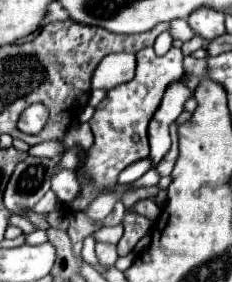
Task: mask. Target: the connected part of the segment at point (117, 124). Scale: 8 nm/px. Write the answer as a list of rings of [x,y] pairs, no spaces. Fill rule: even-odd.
[[[145,48],[145,50],[137,52],[135,78],[111,88],[107,92],[105,100],[95,108],[93,118],[89,120],[95,140],[93,140],[93,146],[85,152],[81,166],[77,168],[77,172],[85,174],[89,178],[89,182],[81,184],[81,192],[75,200],[63,204],[69,214],[85,212],[97,196],[113,192],[113,188],[117,186],[119,172],[125,166],[129,166],[131,162],[149,156],[149,142],[147,142],[149,120],[155,114],[155,110],[159,108],[165,88],[183,76],[185,76],[185,70],[183,70],[183,53],[180,48],[171,48],[165,56],[157,56],[153,52],[153,48]],[[133,134],[139,136],[139,142],[131,140]]]

